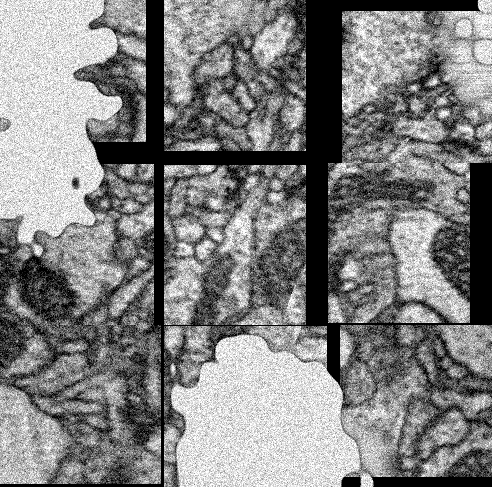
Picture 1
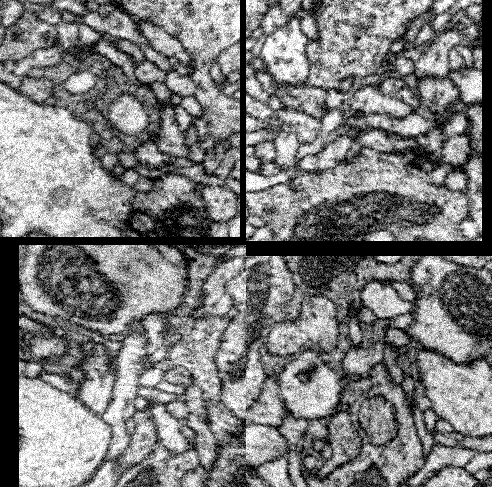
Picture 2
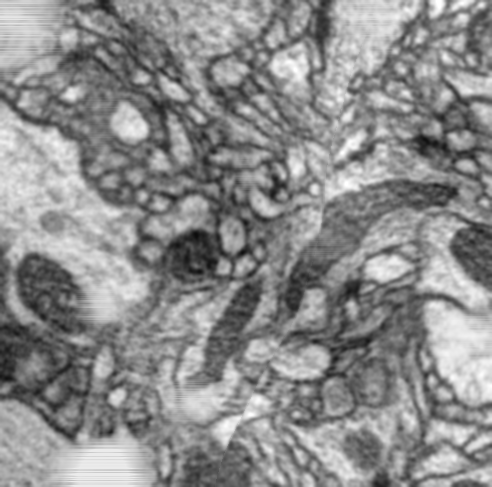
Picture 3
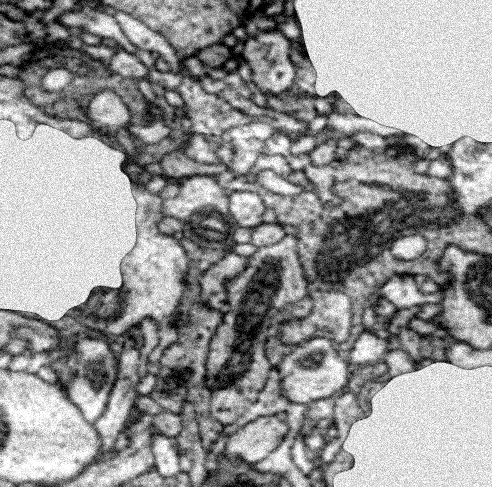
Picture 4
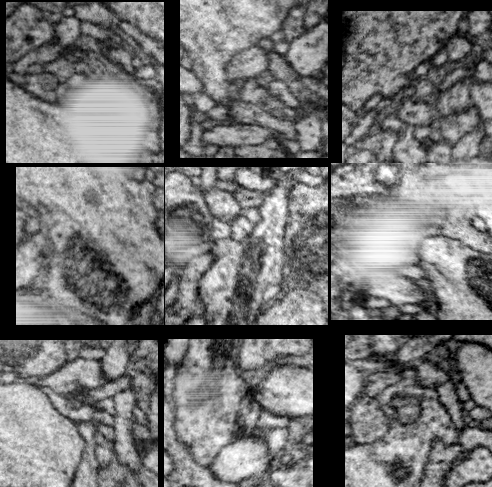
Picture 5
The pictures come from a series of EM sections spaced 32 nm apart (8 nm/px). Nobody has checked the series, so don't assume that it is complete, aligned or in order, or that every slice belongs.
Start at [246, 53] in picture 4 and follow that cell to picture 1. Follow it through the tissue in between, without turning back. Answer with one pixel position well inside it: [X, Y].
[267, 45]

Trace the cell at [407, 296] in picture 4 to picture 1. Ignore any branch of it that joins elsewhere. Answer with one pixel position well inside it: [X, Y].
[348, 269]

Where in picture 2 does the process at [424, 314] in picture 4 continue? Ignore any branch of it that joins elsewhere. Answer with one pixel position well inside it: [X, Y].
[401, 322]

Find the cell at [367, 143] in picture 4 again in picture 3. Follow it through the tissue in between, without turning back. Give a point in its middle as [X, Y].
[381, 129]

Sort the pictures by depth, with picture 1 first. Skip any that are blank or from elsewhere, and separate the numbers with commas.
1, 5, 3, 2, 4

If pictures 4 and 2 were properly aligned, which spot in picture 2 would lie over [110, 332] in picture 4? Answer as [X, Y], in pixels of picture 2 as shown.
[108, 333]

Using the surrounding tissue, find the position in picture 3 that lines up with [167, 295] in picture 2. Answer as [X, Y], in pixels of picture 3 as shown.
[137, 313]

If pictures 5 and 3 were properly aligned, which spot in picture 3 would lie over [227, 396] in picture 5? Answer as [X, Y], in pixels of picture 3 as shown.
[228, 381]

